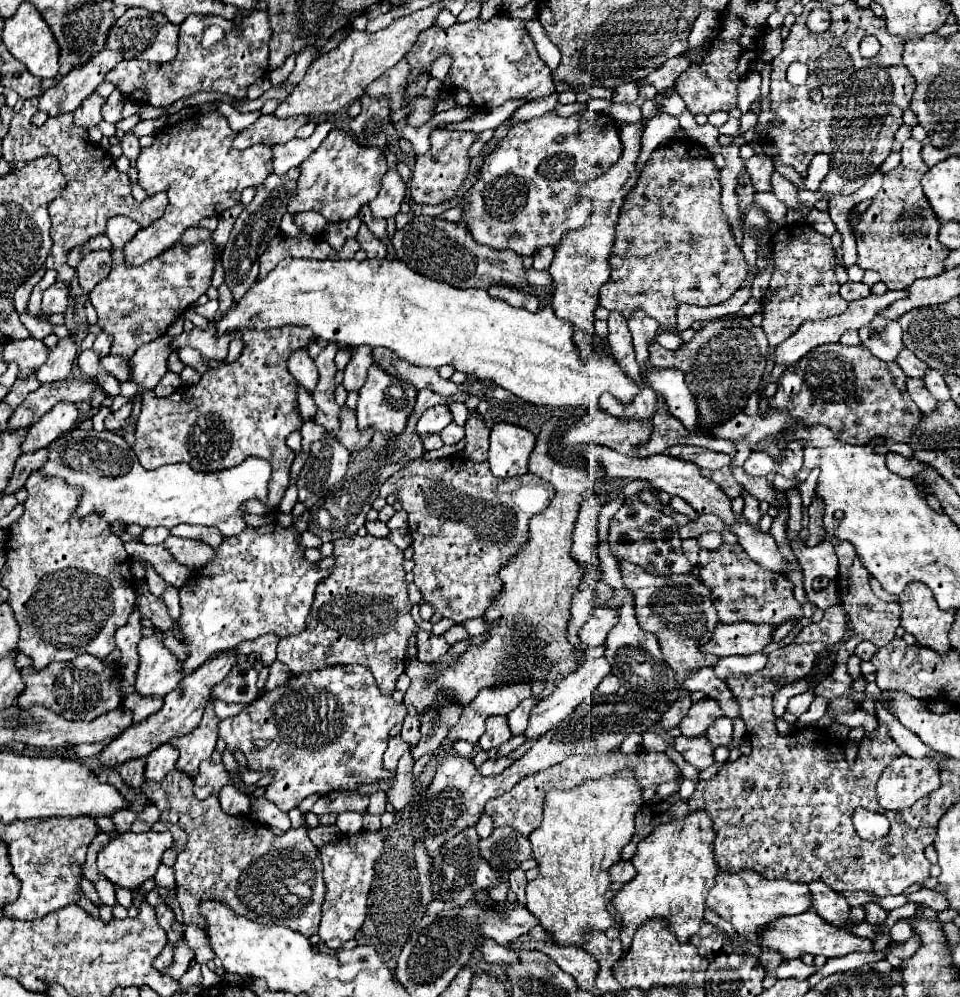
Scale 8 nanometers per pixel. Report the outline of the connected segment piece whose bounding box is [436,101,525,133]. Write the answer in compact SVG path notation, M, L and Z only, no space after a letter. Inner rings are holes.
M515 101L515 105L503 105L503 109L487 109L487 111L477 111L471 119L467 119L467 121L463 121L463 123L448 123L440 126L436 126L439 128L445 128L448 130L458 130L458 131L473 131L473 133L481 133L481 131L485 131L485 129L497 129L501 123L505 123L521 105L523 105L525 101Z

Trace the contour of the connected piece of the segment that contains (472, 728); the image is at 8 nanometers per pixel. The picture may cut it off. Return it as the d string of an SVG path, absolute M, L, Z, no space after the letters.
M513 683L483 689L475 701L463 709L463 715L451 729L449 739L473 739L473 743L477 743L485 733L485 721L491 715L505 717L527 697L531 697L531 683Z

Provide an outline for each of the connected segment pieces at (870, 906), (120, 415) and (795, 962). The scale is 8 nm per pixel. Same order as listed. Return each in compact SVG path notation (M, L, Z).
M867 903L865 909L867 909L867 921L873 925L883 925L883 921L887 919L887 911L877 903Z
M129 401L129 403L123 405L117 413L109 413L107 419L105 419L105 429L109 429L109 431L119 431L121 425L125 423L125 419L131 415L131 409L133 409L133 403Z
M787 959L777 967L777 979L791 979L791 977L801 977L807 979L813 973L811 967L807 967L801 959Z

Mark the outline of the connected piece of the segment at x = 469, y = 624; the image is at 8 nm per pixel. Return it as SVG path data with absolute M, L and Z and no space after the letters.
M479 617L479 619L471 619L471 621L465 621L463 627L469 631L469 635L483 635L483 633L487 633L487 629L491 629L489 621L485 621L483 617Z

